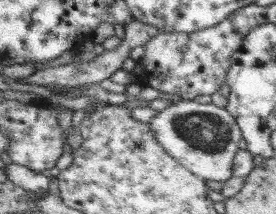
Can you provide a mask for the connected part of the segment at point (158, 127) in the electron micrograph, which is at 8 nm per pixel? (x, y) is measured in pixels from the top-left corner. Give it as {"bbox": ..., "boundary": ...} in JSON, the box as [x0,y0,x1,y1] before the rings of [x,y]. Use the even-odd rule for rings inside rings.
{"bbox":[147,99,242,182],"boundary":[[[181,99],[158,111],[147,126],[151,128],[159,147],[197,177],[218,182],[225,182],[232,177],[233,160],[235,153],[240,150],[237,144],[242,138],[242,132],[226,107]]]}

